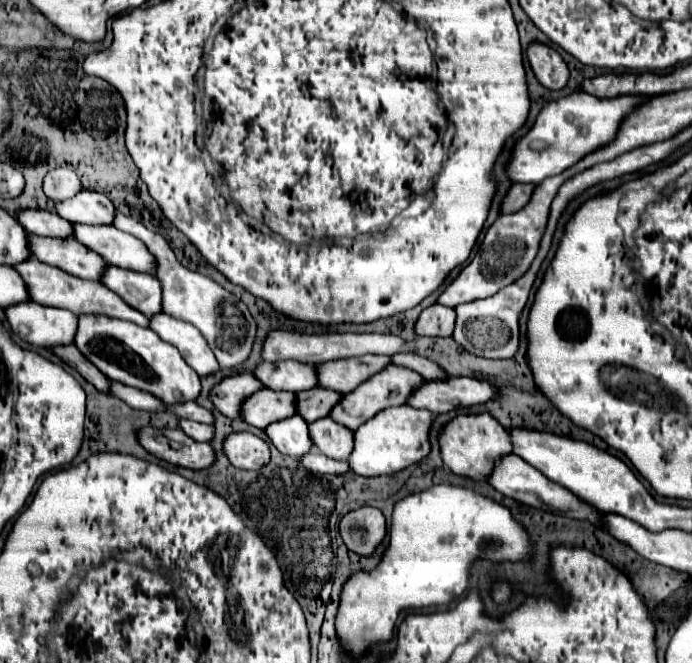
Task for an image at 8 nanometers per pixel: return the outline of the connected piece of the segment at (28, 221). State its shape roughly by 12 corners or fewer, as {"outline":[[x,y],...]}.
{"outline":[[41,209],[17,211],[31,235],[71,237],[73,225]]}

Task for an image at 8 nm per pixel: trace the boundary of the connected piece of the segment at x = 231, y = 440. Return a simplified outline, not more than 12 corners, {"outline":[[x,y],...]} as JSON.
{"outline":[[231,433],[223,441],[237,469],[261,469],[269,447],[253,433]]}

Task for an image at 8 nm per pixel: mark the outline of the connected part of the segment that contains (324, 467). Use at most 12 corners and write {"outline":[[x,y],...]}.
{"outline":[[317,451],[299,457],[311,473],[345,473],[349,465]]}

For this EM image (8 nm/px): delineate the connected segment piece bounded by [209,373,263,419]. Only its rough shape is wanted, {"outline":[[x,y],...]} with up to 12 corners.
{"outline":[[251,373],[221,379],[209,401],[221,415],[237,419],[237,405],[263,385]]}

